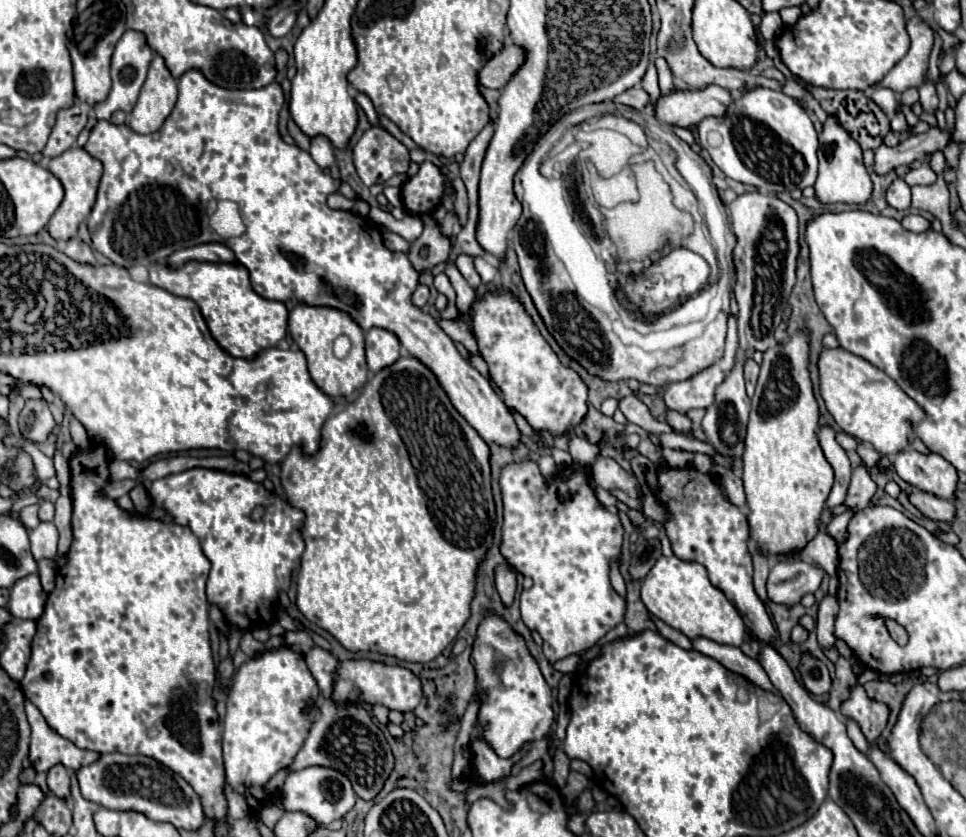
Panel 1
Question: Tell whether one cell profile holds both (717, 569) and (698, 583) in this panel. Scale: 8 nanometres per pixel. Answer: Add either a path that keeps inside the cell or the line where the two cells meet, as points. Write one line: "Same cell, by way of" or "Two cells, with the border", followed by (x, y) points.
Two cells, with the border (674, 555), (686, 562), (702, 564), (708, 571), (710, 582), (724, 591), (728, 600), (734, 604), (743, 619)

